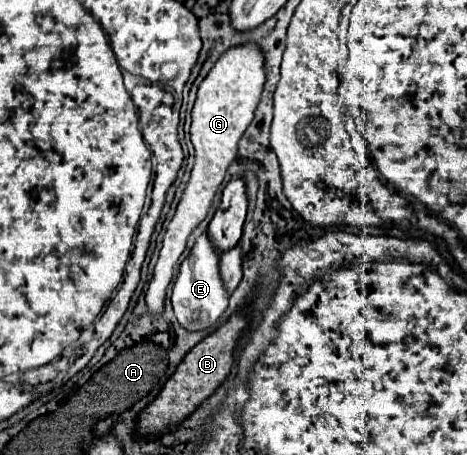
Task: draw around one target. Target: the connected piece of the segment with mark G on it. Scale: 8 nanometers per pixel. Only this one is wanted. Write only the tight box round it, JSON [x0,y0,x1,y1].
[145,43,265,315]

